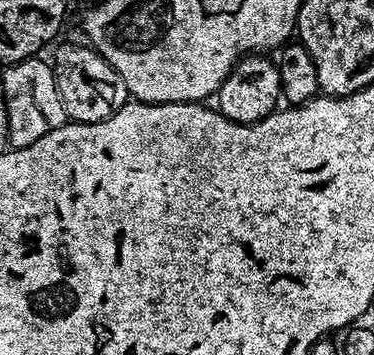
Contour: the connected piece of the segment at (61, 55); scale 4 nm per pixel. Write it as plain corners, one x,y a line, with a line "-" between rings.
69,42
59,47
57,55
51,58
51,65
69,120
102,122
115,116
115,112
130,101
131,95
127,84
123,84
123,76
119,76
119,72
115,72
115,68
111,68
111,64
107,64
107,60
103,60
103,56
99,56
99,52
88,44
80,46
77,42

